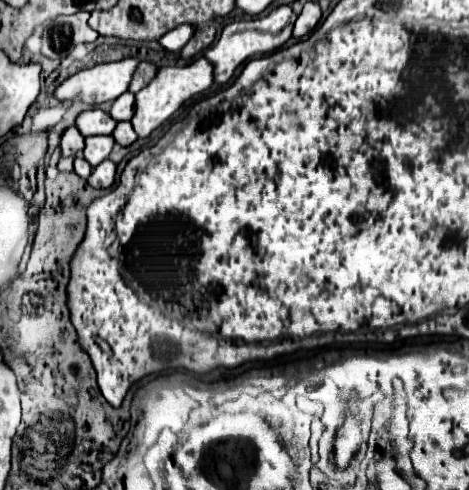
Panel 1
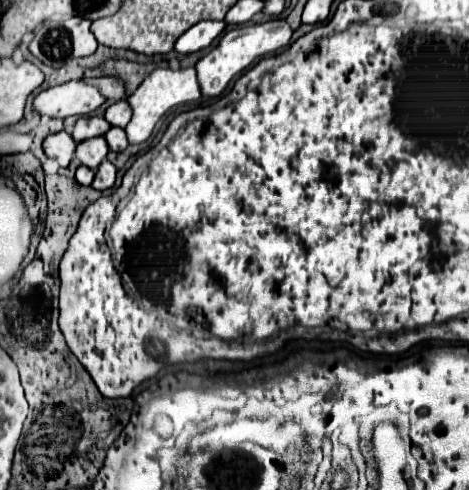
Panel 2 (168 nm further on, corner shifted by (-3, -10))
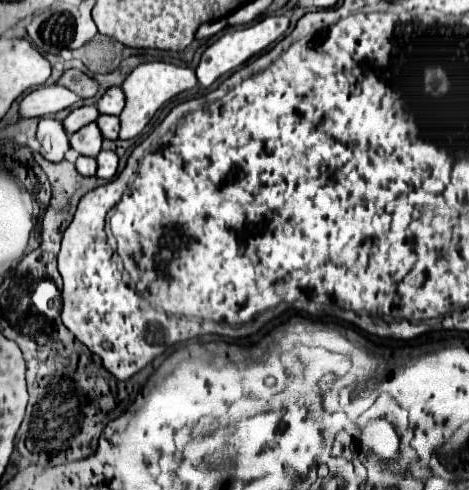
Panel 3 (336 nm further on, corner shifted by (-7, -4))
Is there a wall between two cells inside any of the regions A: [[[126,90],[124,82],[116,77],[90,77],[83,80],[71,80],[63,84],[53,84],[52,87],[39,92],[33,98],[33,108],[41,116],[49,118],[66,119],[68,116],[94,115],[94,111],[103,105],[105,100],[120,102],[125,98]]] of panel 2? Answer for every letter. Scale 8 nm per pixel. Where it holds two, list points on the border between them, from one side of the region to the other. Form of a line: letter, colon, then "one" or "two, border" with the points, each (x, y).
A: two, border (81, 81), (94, 85), (106, 99)

